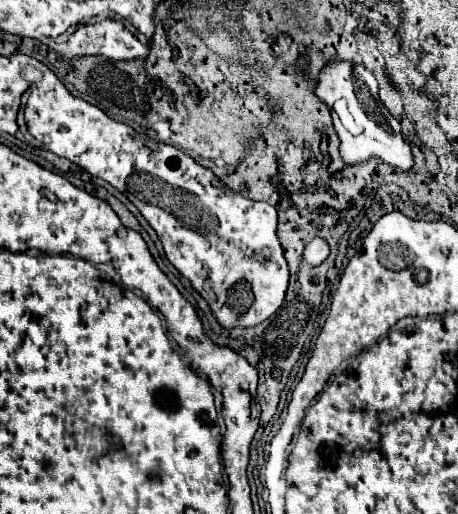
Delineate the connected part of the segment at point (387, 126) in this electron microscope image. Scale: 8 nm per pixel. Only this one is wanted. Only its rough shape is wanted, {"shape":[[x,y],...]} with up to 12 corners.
{"shape":[[330,60],[314,94],[344,164],[414,166],[362,64]]}

